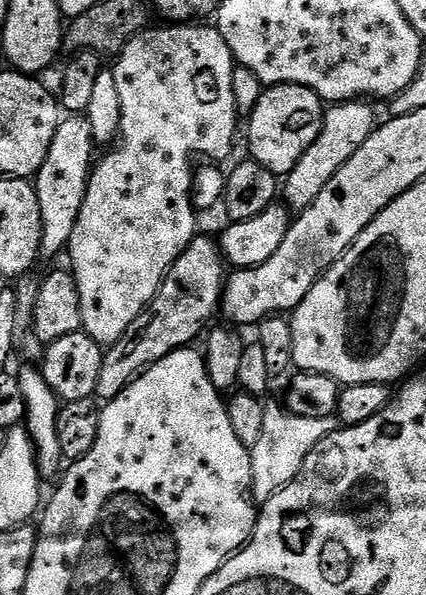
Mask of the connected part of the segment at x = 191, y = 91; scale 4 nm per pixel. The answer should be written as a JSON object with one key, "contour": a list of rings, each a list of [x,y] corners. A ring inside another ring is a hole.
{"contour":[[[171,23],[166,27],[168,29],[154,29],[154,27],[148,27],[143,30],[143,32],[137,34],[133,40],[131,40],[128,45],[120,51],[117,55],[117,60],[114,62],[113,70],[116,77],[116,87],[117,91],[120,92],[120,127],[117,140],[114,142],[113,148],[110,151],[112,153],[107,153],[98,158],[97,164],[92,168],[91,171],[91,182],[87,184],[87,194],[85,195],[85,203],[81,207],[81,215],[77,219],[77,227],[73,227],[73,235],[71,236],[71,244],[69,246],[69,254],[71,253],[71,264],[70,268],[73,270],[74,277],[77,283],[77,291],[80,293],[80,319],[82,321],[82,332],[87,333],[93,338],[99,345],[104,347],[110,347],[115,345],[121,339],[121,335],[125,335],[125,331],[129,331],[129,327],[135,320],[142,315],[147,309],[149,302],[157,295],[157,291],[161,287],[161,283],[165,279],[167,270],[173,267],[173,263],[180,257],[180,255],[185,251],[185,247],[190,245],[191,240],[197,235],[197,229],[195,229],[195,216],[197,216],[197,210],[192,204],[192,194],[193,186],[195,183],[196,170],[191,167],[191,156],[195,157],[212,157],[210,159],[215,163],[222,163],[227,156],[231,153],[231,148],[235,145],[235,128],[239,125],[239,120],[241,120],[241,114],[238,109],[235,108],[235,100],[233,99],[233,71],[235,70],[236,63],[235,57],[229,51],[229,47],[225,43],[225,39],[221,39],[219,30],[212,27],[210,24],[203,25],[207,23]]]}

